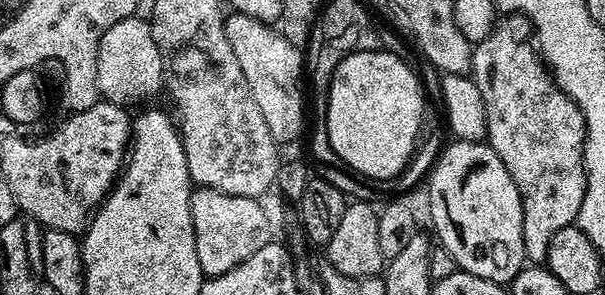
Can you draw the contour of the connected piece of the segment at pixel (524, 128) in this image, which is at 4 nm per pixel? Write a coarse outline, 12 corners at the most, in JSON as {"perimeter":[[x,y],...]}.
{"perimeter":[[472,47],[527,260],[578,221],[587,131],[538,51]]}

